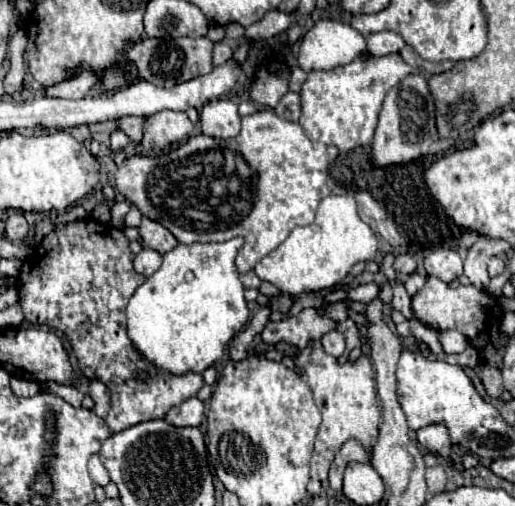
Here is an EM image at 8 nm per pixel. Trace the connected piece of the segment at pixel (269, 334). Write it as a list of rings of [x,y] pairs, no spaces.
[[[306,308],[298,316],[290,316],[280,322],[268,322],[262,330],[262,340],[266,344],[288,342],[304,348],[310,340],[320,340],[322,334],[334,330],[334,326],[334,320],[318,316],[314,308]]]

